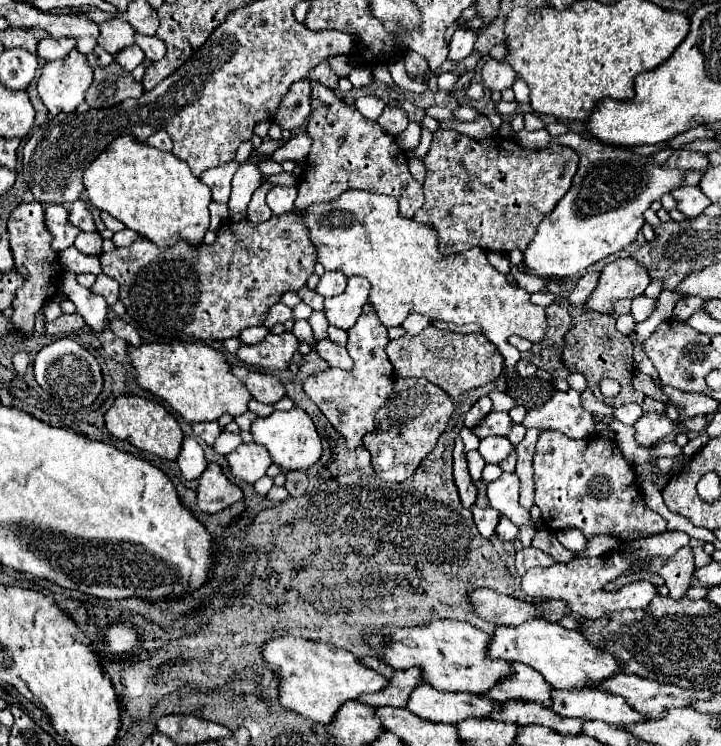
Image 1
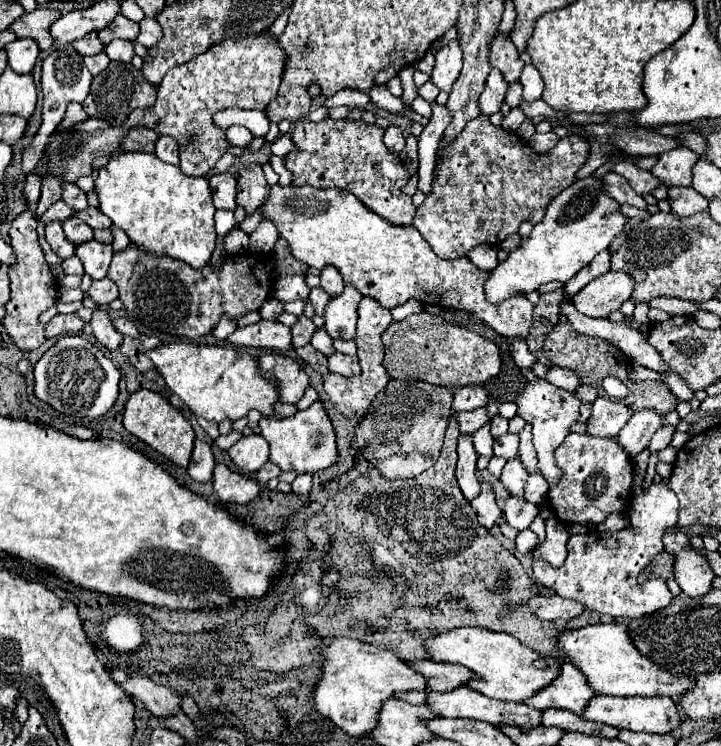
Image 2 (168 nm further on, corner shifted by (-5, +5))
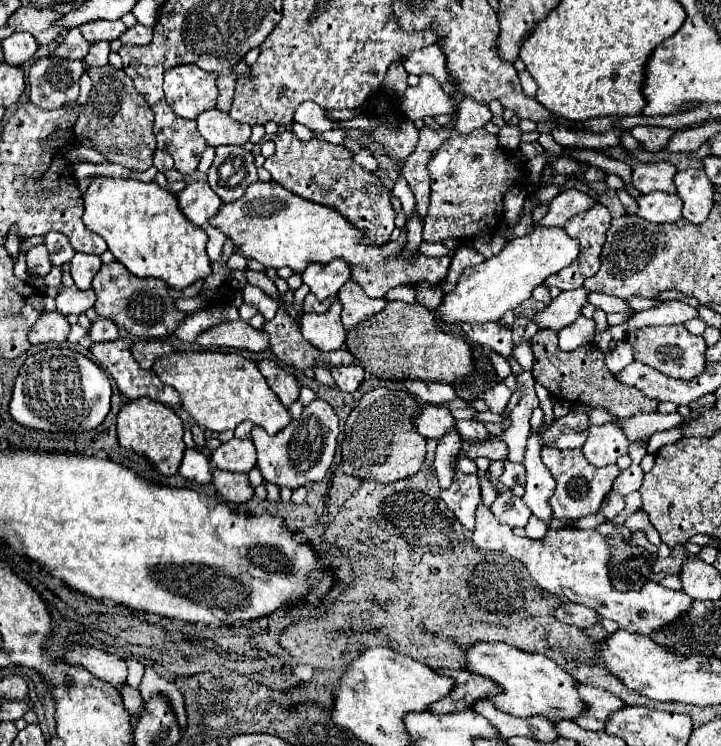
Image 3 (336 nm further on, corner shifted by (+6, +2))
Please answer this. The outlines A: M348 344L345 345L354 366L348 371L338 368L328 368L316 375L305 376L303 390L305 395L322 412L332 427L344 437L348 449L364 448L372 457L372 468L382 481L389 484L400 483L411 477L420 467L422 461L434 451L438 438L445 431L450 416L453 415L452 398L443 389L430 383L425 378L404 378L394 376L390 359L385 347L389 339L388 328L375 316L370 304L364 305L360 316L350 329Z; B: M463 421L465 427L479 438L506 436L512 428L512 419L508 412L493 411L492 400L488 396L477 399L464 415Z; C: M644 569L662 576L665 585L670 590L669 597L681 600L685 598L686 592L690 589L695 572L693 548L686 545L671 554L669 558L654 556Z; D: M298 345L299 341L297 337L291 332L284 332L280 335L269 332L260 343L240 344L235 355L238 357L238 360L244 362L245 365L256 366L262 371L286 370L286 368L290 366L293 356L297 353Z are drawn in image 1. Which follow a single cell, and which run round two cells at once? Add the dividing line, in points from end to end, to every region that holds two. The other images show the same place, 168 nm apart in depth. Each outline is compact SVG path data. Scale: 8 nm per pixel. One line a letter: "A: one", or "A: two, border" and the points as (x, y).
A: two, border (397, 378), (393, 382), (391, 395), (375, 413), (377, 426), (361, 439), (363, 446)
B: two, border (492, 410), (481, 419), (471, 430)
C: one
D: one

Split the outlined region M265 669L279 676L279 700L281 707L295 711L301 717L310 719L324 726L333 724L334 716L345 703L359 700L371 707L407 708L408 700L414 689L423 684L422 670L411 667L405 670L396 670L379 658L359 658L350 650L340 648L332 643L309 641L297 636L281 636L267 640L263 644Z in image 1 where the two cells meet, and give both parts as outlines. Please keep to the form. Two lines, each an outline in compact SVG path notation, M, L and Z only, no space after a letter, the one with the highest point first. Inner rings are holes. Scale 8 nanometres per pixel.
M281 636L277 639L267 640L263 644L263 657L265 669L279 676L279 700L281 707L295 711L301 717L310 719L324 726L333 724L334 716L345 703L359 700L365 694L382 692L389 684L388 676L378 673L375 669L367 667L361 658L350 650L340 648L332 643L309 641L297 636Z
M374 657L361 658L361 662L389 678L389 684L382 692L360 696L359 701L365 705L371 705L374 708L384 706L407 708L410 695L414 689L423 684L420 668L396 670L385 661Z

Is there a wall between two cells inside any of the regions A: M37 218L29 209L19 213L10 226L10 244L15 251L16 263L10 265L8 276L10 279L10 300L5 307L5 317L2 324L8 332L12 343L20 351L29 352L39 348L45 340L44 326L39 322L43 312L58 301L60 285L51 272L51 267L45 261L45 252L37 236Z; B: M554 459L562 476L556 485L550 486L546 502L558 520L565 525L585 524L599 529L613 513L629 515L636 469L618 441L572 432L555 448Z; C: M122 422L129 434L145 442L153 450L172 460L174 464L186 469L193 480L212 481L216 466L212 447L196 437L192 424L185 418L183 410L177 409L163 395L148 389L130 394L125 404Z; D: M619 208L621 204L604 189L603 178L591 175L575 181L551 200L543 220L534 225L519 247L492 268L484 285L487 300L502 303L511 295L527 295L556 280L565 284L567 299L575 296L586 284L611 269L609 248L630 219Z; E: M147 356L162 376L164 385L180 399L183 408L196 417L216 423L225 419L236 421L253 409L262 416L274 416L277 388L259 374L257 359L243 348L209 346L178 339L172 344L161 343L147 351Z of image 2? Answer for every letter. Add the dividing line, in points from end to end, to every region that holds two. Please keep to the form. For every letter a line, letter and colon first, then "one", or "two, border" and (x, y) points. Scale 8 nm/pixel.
A: one
B: one
C: two, border (196, 437), (193, 440), (186, 469)
D: two, border (608, 249), (600, 252), (564, 283)
E: one

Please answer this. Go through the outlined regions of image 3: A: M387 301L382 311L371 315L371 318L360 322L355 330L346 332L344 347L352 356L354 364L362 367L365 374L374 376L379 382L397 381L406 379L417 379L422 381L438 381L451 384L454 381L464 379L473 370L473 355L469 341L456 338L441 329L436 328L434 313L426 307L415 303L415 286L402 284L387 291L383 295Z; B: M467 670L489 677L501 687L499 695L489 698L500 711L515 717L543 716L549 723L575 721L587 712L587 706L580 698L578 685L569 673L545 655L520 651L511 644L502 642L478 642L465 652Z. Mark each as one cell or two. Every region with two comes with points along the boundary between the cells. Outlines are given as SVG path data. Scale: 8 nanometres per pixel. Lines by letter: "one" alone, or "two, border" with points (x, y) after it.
A: two, border (387, 302), (397, 299), (410, 303), (414, 302)
B: one

